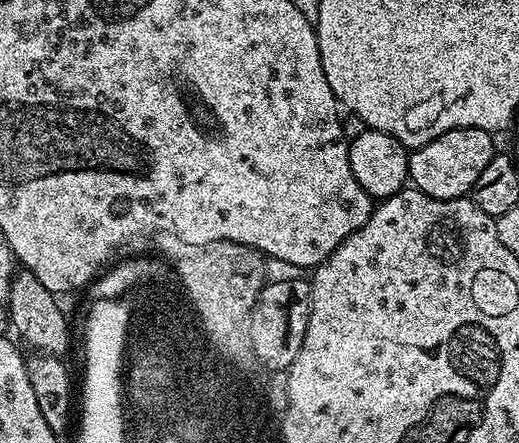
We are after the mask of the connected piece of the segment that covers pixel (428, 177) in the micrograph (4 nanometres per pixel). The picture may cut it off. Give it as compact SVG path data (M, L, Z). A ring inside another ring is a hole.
M455 129L446 131L446 135L438 135L430 143L426 143L421 149L411 150L408 154L408 179L409 182L426 195L434 199L454 199L455 197L468 197L472 192L474 183L478 183L478 175L486 168L486 163L496 156L498 146L492 142L493 134L487 129Z

